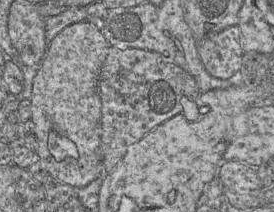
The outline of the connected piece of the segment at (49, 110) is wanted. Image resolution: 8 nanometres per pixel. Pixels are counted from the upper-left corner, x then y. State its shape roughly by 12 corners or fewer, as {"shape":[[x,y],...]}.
{"shape":[[89,22],[49,43],[30,100],[36,159],[77,189],[103,172]]}

